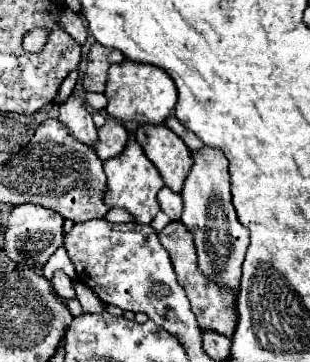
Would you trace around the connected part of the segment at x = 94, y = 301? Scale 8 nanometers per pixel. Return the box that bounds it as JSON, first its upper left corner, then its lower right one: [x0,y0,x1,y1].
[73,280,107,313]

